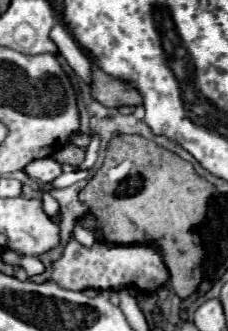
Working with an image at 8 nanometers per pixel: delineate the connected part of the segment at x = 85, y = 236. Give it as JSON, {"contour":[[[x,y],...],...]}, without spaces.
{"contour":[[[78,220],[74,223],[74,236],[78,242],[87,248],[90,248],[95,242],[94,233],[84,228]]]}

